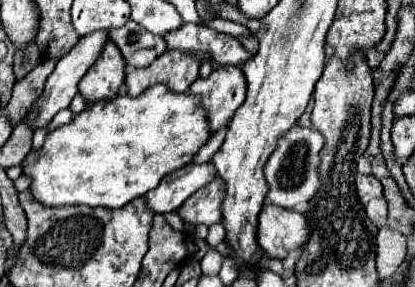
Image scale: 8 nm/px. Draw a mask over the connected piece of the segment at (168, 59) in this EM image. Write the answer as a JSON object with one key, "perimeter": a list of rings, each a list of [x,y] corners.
{"perimeter":[[[166,51],[156,57],[148,67],[130,69],[126,73],[124,85],[128,95],[136,97],[150,85],[164,83],[176,93],[184,93],[198,79],[200,63],[188,51]]]}

